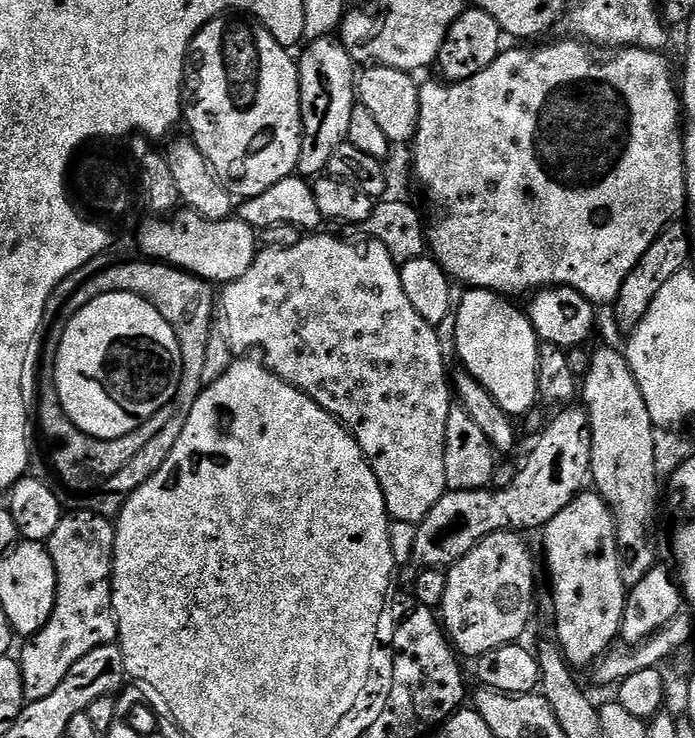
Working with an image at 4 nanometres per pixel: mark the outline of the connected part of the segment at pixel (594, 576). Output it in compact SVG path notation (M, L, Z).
M585 490L576 496L542 529L544 552L548 555L548 572L552 575L552 616L556 619L555 643L559 644L568 663L580 670L589 664L595 665L605 652L617 643L626 589L620 574L618 542L614 530L612 511L595 491Z

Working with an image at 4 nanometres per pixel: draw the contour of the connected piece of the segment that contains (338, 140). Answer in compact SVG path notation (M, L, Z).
M339 39L314 40L307 45L304 53L299 53L300 65L300 153L296 163L296 172L305 178L316 178L327 169L330 158L334 158L334 150L342 146L348 138L350 118L358 106L356 82L358 68L352 55L344 49Z

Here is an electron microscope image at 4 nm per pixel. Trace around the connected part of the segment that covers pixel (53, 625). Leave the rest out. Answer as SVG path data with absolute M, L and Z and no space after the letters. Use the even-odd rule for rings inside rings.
M76 512L65 515L58 522L58 530L46 541L46 547L54 562L56 571L56 601L54 610L42 626L42 630L27 641L28 644L18 653L25 701L41 700L46 694L58 690L58 682L70 674L70 666L78 658L86 658L90 650L101 648L104 644L114 644L118 640L116 617L112 611L112 547L116 541L116 530L111 519L99 516L96 512Z

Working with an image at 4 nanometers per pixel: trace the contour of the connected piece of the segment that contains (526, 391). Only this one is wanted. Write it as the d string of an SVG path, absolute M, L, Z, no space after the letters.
M481 288L465 291L461 300L461 308L457 312L457 348L456 354L463 371L479 382L487 392L492 395L492 400L507 416L519 418L538 404L536 391L536 367L538 366L538 350L541 341L532 329L532 322L523 311L515 308L511 299L505 298L498 292L487 292Z

